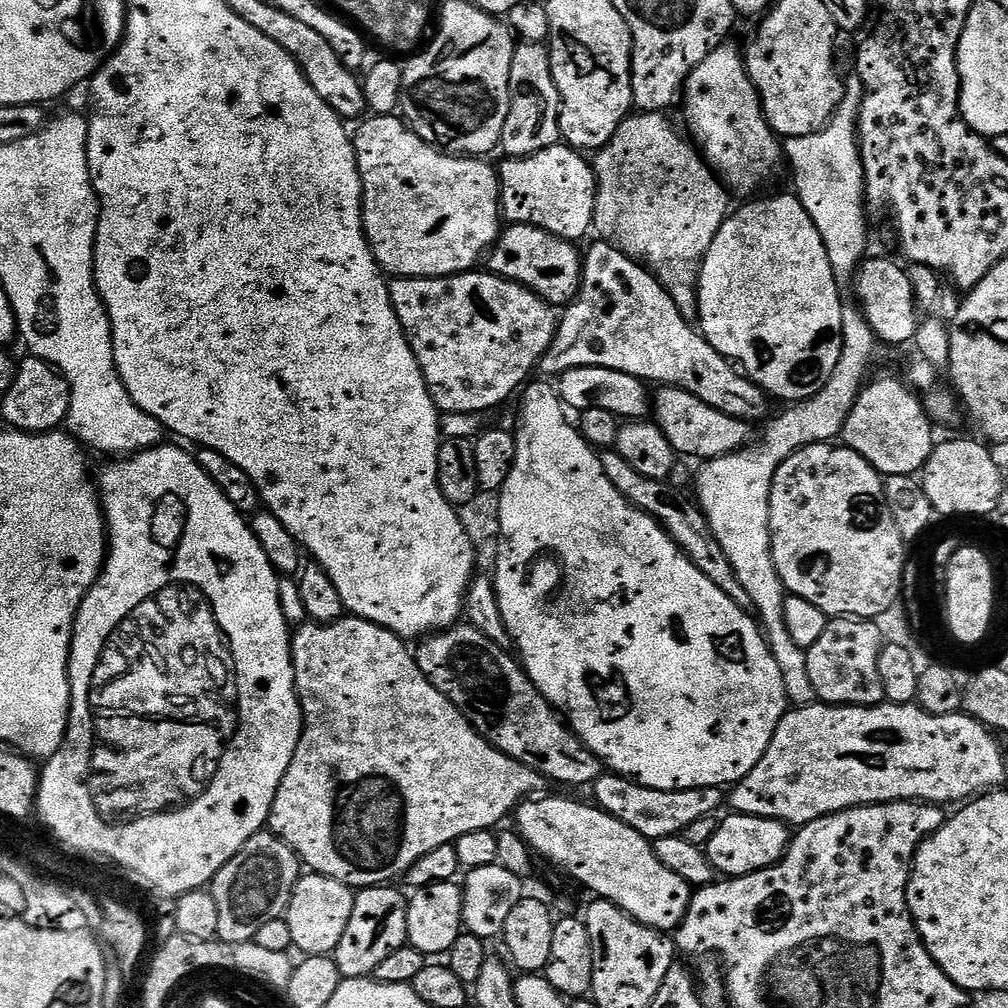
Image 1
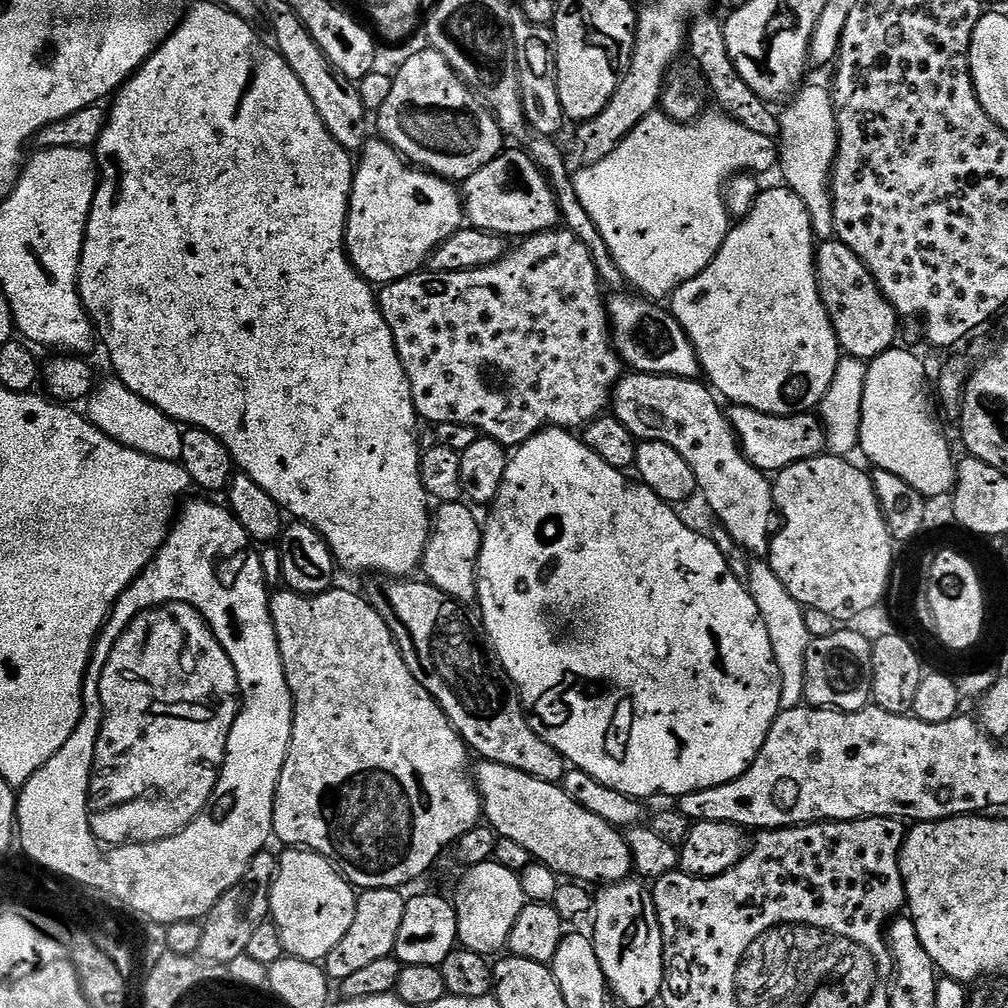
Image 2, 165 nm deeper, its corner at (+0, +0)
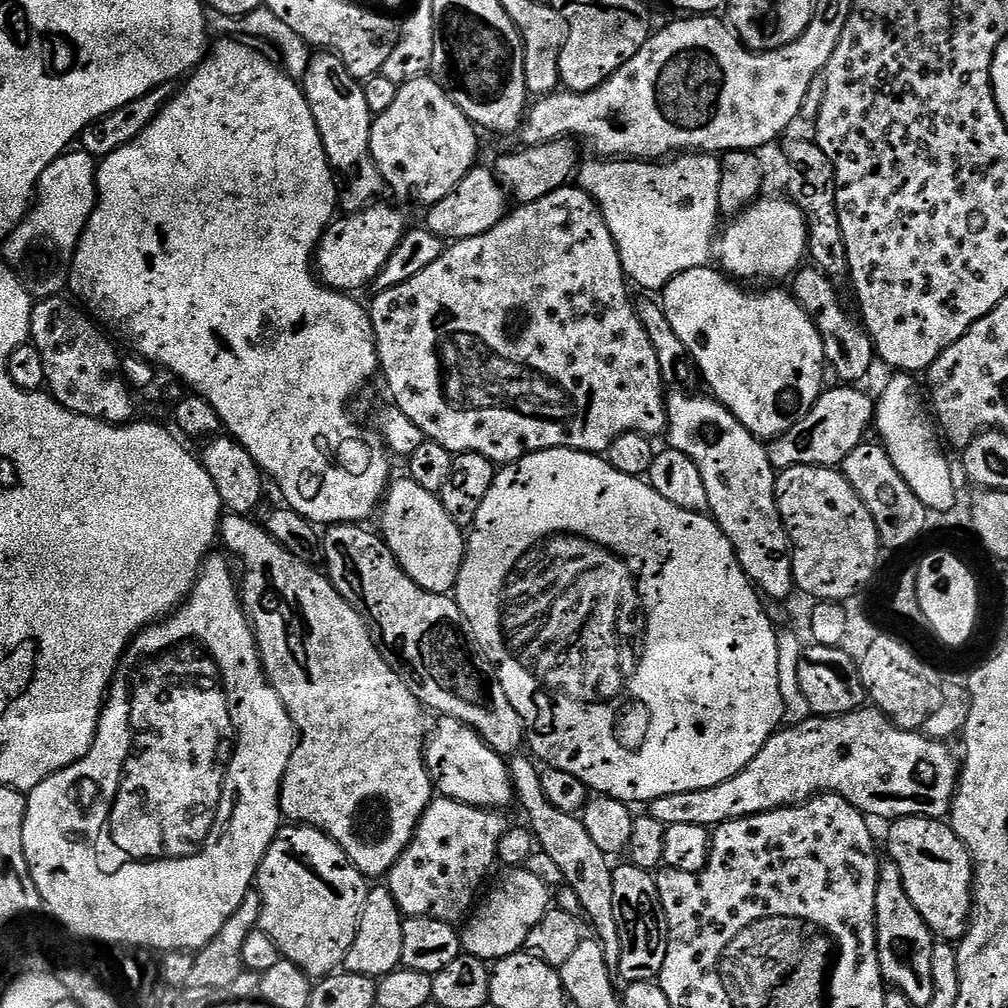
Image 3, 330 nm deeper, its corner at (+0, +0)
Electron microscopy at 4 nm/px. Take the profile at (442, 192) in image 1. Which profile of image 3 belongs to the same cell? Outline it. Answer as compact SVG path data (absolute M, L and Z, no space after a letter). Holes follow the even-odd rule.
M377 202L364 212L353 212L337 219L320 239L320 247L314 257L318 276L329 288L345 294L356 294L359 288L371 285L378 274L390 262L390 254L404 237L404 216L385 202Z

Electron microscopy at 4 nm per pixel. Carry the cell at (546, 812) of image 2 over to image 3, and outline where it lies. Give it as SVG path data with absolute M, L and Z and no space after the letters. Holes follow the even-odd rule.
M440 716L437 721L436 733L433 736L431 733L424 754L435 791L441 797L475 808L507 809L507 804L513 803L514 791L505 757L495 752L470 726L458 722L458 718Z

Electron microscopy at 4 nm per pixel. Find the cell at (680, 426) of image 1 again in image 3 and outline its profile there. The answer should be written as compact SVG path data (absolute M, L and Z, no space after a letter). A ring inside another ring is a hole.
M840 386L821 392L820 401L805 414L786 434L776 437L767 445L769 460L776 470L794 466L836 468L859 444L865 443L864 436L873 427L876 404L856 386Z

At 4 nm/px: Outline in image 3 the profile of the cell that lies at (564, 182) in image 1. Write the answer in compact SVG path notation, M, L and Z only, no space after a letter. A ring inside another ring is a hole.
M473 167L462 178L462 182L446 198L431 205L427 209L426 227L445 242L455 242L474 238L478 234L486 234L494 226L498 226L510 211L510 196L504 184L500 182L491 167Z

